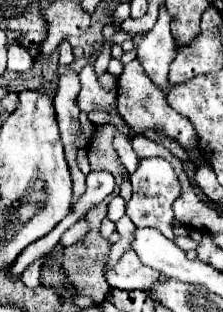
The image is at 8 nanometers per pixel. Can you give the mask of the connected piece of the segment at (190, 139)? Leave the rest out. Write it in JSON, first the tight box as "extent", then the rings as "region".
{"extent":[116,59,200,149],"region":[[[134,59],[124,65],[124,73],[118,77],[118,95],[116,95],[118,113],[130,127],[132,135],[144,135],[148,131],[158,131],[164,135],[172,135],[172,139],[176,139],[184,149],[198,149],[200,141],[198,141],[198,133],[196,133],[194,125],[184,115],[176,115],[176,111],[172,111],[166,105],[166,91],[160,89],[146,75],[142,63],[138,63],[138,61],[140,59]]]}

